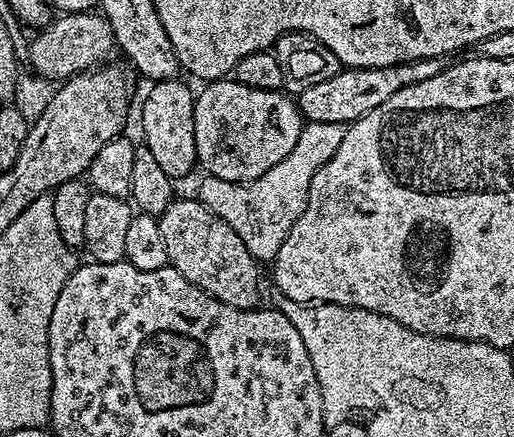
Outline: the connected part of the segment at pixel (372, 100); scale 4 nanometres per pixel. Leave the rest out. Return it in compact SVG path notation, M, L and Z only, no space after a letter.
M424 58L418 62L383 68L343 68L338 74L331 76L331 80L323 80L296 95L295 101L305 122L348 124L367 116L371 108L379 108L379 104L391 100L391 96L395 96L399 88L419 84L419 80L431 80L431 76L438 74L442 68L443 62L439 58Z

